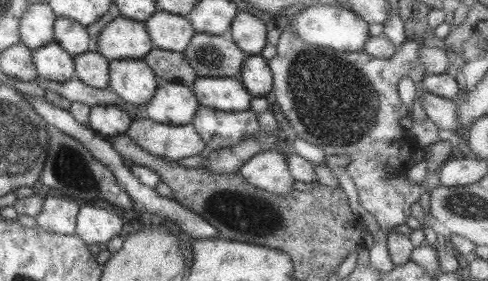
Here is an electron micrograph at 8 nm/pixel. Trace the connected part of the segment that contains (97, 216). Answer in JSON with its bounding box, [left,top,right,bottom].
[74,204,122,244]

